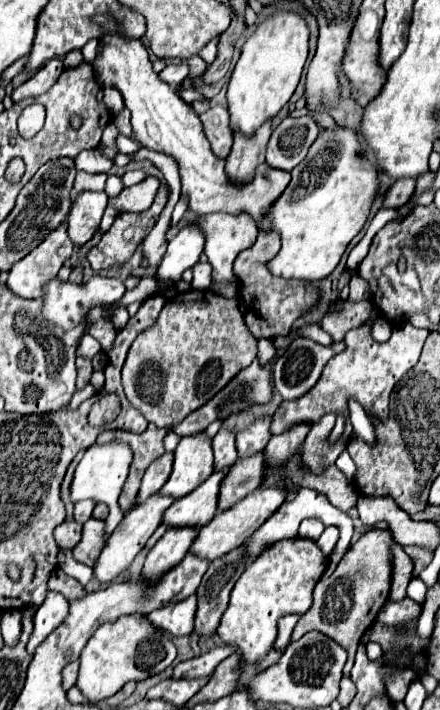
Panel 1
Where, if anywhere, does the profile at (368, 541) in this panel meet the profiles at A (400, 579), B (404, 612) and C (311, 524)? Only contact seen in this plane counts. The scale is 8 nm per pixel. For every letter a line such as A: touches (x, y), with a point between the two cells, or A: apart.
A: touches (392, 571)
B: touches (380, 608)
C: apart

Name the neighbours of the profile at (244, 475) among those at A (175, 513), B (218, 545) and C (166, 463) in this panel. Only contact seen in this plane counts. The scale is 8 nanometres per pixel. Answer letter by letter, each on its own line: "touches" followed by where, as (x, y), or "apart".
A: touches (218, 492)
B: touches (237, 502)
C: apart

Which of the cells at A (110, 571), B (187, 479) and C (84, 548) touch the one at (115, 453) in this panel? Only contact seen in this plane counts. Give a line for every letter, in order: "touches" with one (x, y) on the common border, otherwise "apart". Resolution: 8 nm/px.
A: touches (114, 529)
B: apart
C: touches (105, 531)

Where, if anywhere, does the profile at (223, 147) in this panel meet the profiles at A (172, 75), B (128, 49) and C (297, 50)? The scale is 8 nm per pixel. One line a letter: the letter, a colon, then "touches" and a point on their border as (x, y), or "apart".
A: apart
B: touches (208, 140)
C: touches (229, 122)

